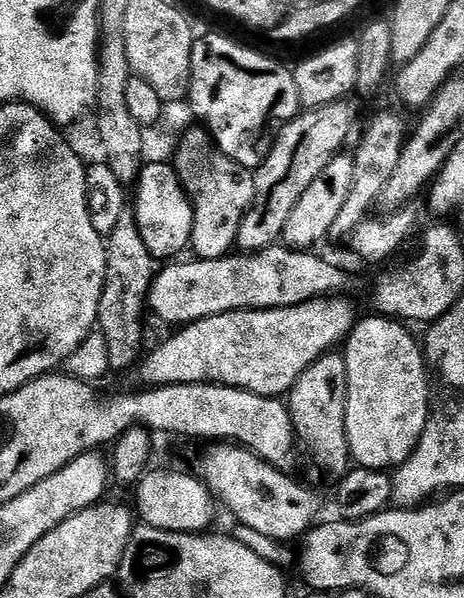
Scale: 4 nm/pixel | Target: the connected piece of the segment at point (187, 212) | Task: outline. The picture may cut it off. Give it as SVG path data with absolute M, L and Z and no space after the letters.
M144 164L140 171L139 180L137 182L139 194L135 197L135 221L138 233L143 238L147 245L148 251L155 259L161 257L171 257L167 259L178 258L179 252L183 248L192 244L191 236L195 230L195 206L191 203L191 198L188 197L186 189L183 188L183 182L179 179L179 174L175 172L170 164L167 165L151 165Z

